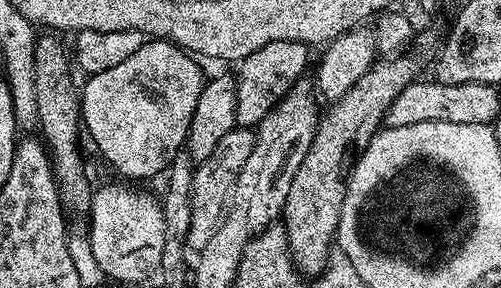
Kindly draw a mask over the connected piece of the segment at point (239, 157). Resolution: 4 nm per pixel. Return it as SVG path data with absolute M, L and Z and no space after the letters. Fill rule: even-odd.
M234 127L227 137L222 137L217 146L207 157L207 161L196 164L193 173L193 188L191 189L191 229L187 229L185 246L190 252L199 253L211 237L215 237L215 229L219 229L225 217L229 197L233 186L243 173L243 165L247 165L247 157L251 157L251 149L257 144L256 134L247 127Z

